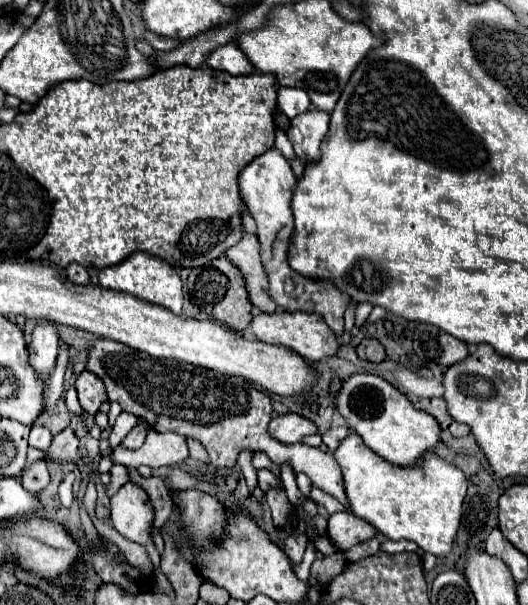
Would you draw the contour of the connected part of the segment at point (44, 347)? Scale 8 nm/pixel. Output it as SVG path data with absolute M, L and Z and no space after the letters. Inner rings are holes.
M46 320L38 322L32 332L28 350L30 350L30 364L34 366L34 370L42 374L42 378L48 378L52 374L58 346L60 346L60 338L58 338L56 322L46 322Z

